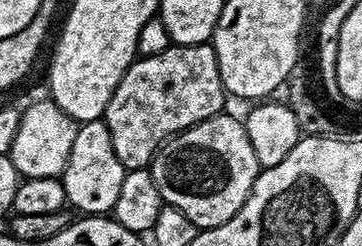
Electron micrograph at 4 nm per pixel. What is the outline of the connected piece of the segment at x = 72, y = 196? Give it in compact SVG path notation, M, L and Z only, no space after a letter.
M103 119L83 121L74 134L74 144L62 175L67 203L73 204L71 207L80 214L103 216L111 213L118 202L125 171L122 162L118 162L118 154L114 154L114 142L110 142L110 130Z

